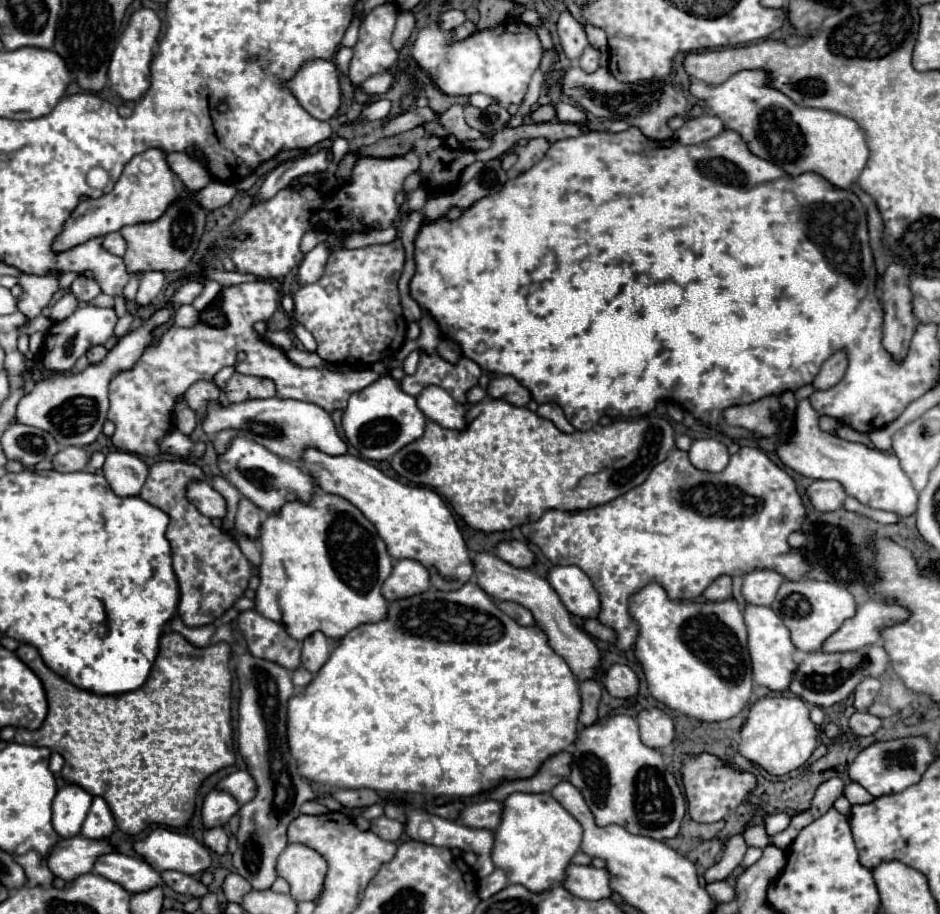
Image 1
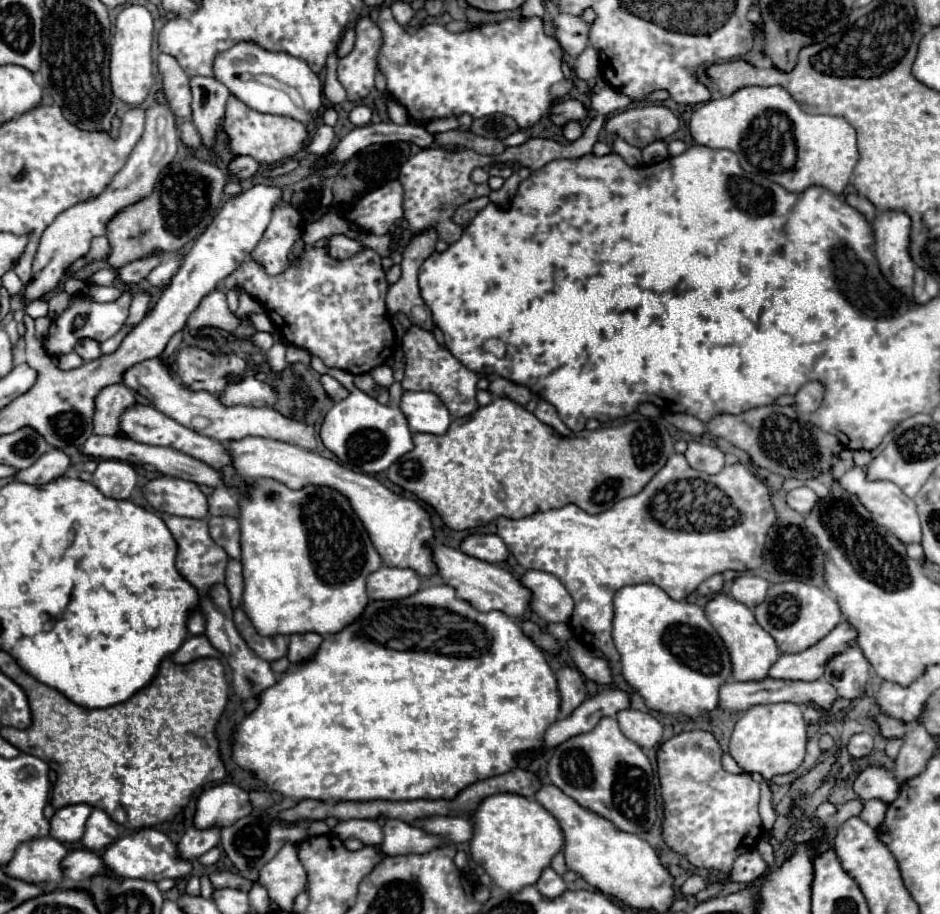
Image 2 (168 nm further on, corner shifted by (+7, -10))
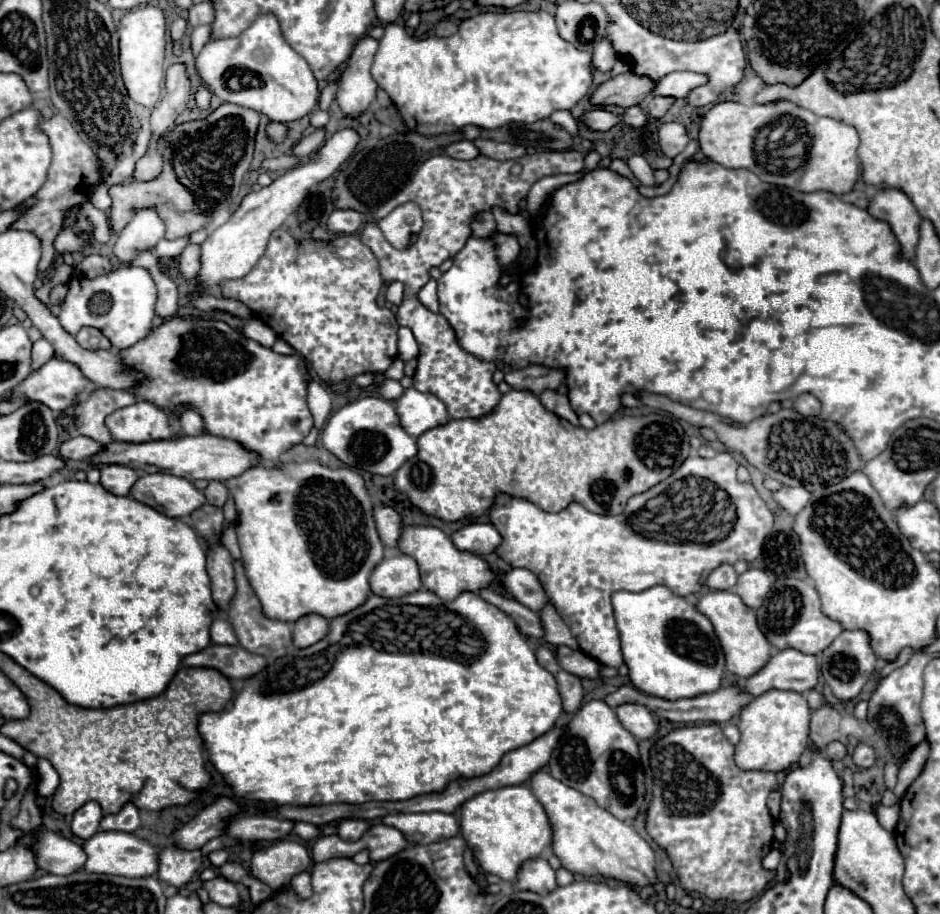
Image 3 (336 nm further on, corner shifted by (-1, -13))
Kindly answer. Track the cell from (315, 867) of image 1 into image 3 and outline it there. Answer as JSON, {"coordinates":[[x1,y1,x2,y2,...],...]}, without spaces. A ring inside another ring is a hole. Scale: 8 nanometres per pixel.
{"coordinates":[[281,840,257,852,251,860,251,874,281,894,289,888,291,878,309,870,313,864,307,848,293,840]]}

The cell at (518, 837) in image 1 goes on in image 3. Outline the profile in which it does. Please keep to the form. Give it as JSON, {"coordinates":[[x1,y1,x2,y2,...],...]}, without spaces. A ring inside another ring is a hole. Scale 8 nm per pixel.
{"coordinates":[[523,784,487,790,463,802,461,834,479,866,505,882,517,880,521,864,541,858,553,844,553,828,547,814,533,792]]}

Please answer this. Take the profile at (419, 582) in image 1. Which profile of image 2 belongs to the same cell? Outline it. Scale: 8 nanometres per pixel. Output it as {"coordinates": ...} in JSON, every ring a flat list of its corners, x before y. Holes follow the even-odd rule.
{"coordinates":[[381,565,367,577,369,599,397,599,409,597,421,587,419,575,413,569,399,569]]}

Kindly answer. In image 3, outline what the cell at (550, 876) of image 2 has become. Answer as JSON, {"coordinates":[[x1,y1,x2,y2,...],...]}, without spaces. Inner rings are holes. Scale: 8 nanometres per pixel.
{"coordinates":[[545,858,529,860,529,862,525,862,525,864,521,866,521,870,519,870,517,888,519,888,519,890,537,892,537,894,551,892,553,888,557,888,555,870,549,866,549,862,547,862]]}

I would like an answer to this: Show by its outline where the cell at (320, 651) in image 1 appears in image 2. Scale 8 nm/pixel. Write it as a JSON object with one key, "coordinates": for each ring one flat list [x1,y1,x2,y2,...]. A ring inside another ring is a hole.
{"coordinates":[[295,633,291,635,291,641,289,641,287,659,291,663,301,661,301,657,309,657,309,653,315,653,317,645,321,645,319,633]]}

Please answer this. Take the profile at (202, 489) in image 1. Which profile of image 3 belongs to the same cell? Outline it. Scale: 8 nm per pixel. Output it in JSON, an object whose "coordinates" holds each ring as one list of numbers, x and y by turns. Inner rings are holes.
{"coordinates":[[145,474,131,488,135,500,171,518,187,518,193,510,207,504,205,494,189,480,173,474]]}

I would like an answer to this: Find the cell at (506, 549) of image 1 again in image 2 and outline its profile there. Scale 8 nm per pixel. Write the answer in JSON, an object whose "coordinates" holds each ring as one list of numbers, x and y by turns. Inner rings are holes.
{"coordinates":[[467,535,461,541,461,551,489,563,501,563,507,557,507,547,499,535]]}

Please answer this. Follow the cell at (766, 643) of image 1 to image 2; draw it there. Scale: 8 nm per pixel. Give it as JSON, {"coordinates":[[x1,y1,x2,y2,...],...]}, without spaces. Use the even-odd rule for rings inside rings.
{"coordinates":[[717,593,715,597,711,597,703,605,703,611,705,611,705,617,709,619,709,623,717,629,719,637,723,639,723,643,729,651,735,681,765,679,765,673,769,673,769,665,773,665,773,661,777,661,777,657,779,657,779,649,777,649,773,637,769,637,769,633,765,633,765,629,761,629,757,625,753,611,747,605,741,605,739,601,735,601,733,597,729,597,725,593]]}

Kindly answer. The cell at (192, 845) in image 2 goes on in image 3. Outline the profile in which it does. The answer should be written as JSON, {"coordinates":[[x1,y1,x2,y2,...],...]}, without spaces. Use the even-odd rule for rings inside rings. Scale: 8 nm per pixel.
{"coordinates":[[171,844,159,854,159,878,171,886,185,886,203,862,201,850,183,850]]}

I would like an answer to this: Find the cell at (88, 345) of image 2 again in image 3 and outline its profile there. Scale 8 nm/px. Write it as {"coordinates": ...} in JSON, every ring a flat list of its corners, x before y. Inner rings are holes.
{"coordinates":[[81,328,81,332,75,336,77,344,87,350,99,350,99,348,111,348,111,342,97,330,97,328]]}

